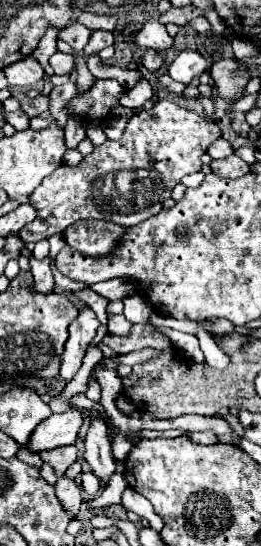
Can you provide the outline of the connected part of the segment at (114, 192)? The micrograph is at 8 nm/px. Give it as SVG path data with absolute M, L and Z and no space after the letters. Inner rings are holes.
M159 100L151 110L141 110L135 114L119 140L105 140L101 146L95 146L95 150L77 166L63 164L47 178L43 178L43 182L31 194L31 206L37 208L37 218L27 228L23 228L19 236L23 242L39 242L51 234L61 234L69 224L75 224L77 220L89 218L111 220L123 226L135 226L137 222L141 224L143 220L149 220L163 210L163 202L171 198L171 190L181 182L183 176L201 170L199 156L205 154L207 146L213 144L219 136L221 130L215 122L169 100Z

